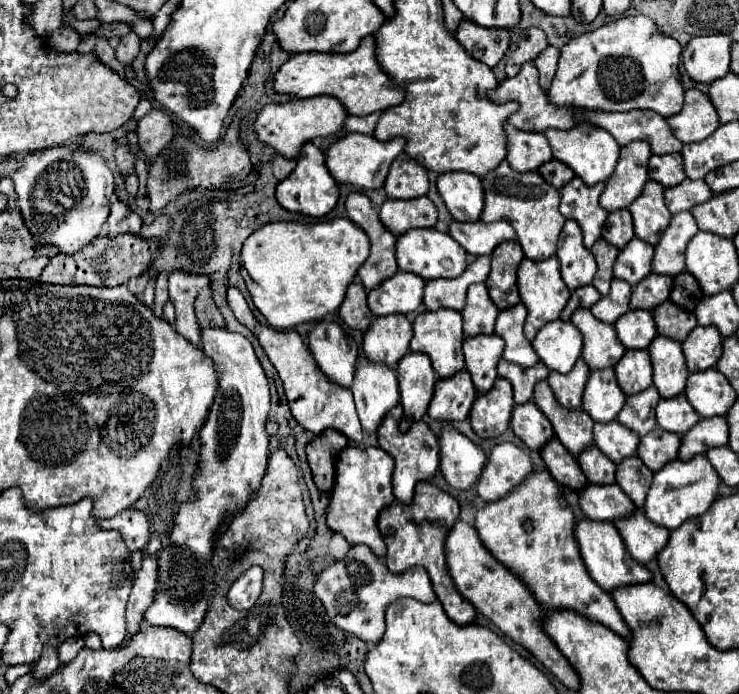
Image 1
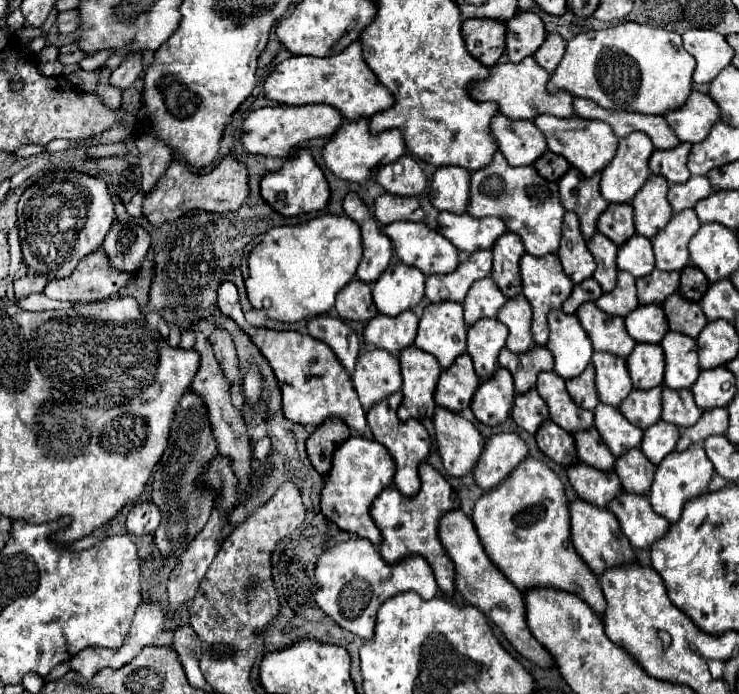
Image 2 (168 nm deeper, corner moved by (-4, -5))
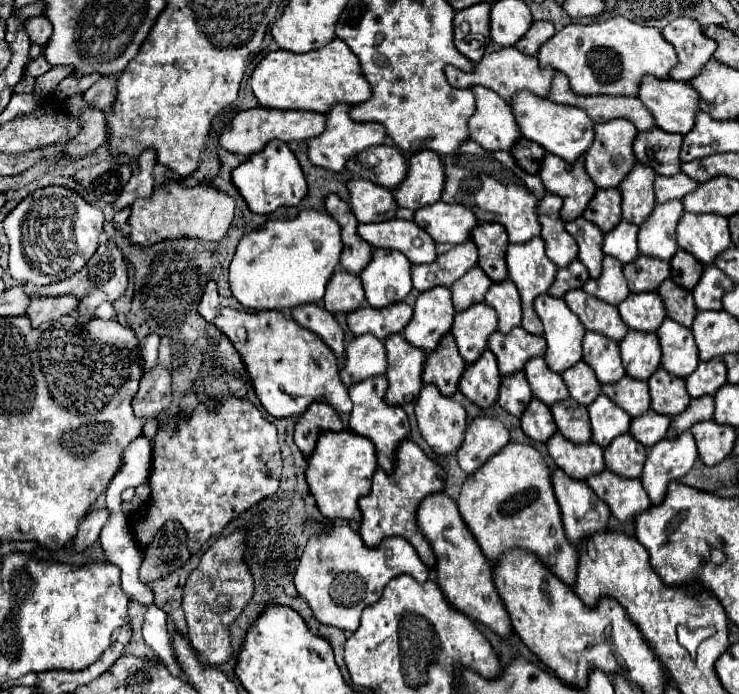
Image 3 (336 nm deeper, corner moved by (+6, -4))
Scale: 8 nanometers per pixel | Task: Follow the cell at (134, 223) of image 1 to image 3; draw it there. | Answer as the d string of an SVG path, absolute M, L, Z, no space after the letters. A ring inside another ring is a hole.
M108 241L106 245L100 245L98 247L98 251L92 255L92 259L78 271L78 273L74 273L72 277L68 277L68 279L62 279L62 281L58 281L58 283L54 283L54 285L48 285L48 287L32 287L30 285L30 289L28 289L28 295L30 297L40 297L40 295L64 295L64 293L70 293L70 295L74 295L74 297L78 297L78 307L80 307L80 321L88 321L88 319L92 319L92 315L94 315L94 309L100 305L100 303L104 303L104 301L108 301L108 303L112 303L112 301L116 301L116 299L120 299L122 295L124 295L124 291L126 291L126 287L128 287L128 269L126 269L126 259L124 259L124 255L122 255L122 251L118 249L118 245L114 243L114 241Z

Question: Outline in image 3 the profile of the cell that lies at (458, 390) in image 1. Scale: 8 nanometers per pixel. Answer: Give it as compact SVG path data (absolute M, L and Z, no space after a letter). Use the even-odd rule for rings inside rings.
M448 335L444 337L444 341L440 341L436 353L428 355L422 381L424 385L436 385L444 397L452 397L458 391L464 369L466 363L456 349L454 337Z

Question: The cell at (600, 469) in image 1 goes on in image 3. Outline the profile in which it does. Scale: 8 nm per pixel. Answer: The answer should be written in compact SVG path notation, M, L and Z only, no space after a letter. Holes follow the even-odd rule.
M564 401L564 405L556 405L552 409L554 421L558 425L558 431L572 443L588 443L592 441L592 429L588 421L588 411L582 405L576 405L576 401Z

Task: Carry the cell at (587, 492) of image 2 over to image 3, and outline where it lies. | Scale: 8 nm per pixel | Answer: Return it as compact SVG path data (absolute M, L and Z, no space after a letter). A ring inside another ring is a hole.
M556 433L546 445L556 467L576 481L586 481L588 477L604 471L604 451L596 443L572 445L570 441L564 441L560 433Z

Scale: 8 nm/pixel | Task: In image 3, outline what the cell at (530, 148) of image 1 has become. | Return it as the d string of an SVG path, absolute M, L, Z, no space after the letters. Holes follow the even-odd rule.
M492 89L472 91L476 95L476 113L468 121L470 139L486 151L512 151L522 135L510 105Z

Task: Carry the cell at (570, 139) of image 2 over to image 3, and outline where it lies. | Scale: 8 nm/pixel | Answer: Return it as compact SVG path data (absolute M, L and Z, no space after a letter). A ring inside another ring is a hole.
M520 93L520 97L516 97L516 101L512 101L510 105L514 111L516 123L520 127L520 133L526 139L544 147L548 153L562 157L564 161L576 161L594 143L594 123L582 109L556 105L550 99L540 101L540 97L532 97L532 93Z

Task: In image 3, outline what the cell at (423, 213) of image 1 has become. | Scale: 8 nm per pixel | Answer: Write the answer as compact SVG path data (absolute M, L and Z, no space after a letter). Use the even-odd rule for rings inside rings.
M364 179L348 181L348 189L352 211L360 223L388 221L396 217L398 203L392 191Z

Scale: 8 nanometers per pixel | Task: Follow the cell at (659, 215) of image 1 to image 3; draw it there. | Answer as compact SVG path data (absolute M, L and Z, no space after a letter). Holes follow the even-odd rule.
M634 165L632 173L622 181L622 219L634 225L642 225L652 209L656 207L654 199L654 179L656 173L648 165Z

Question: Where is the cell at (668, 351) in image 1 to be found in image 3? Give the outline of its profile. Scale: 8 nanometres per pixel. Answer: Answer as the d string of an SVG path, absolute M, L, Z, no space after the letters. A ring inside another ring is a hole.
M664 319L656 335L662 347L662 369L674 377L686 379L700 363L692 331L688 327L680 327L676 321Z

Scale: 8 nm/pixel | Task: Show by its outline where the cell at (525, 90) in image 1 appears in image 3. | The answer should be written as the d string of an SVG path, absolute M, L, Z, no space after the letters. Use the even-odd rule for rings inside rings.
M508 47L508 49L500 49L496 53L484 55L482 61L476 63L470 73L464 73L464 71L452 67L452 65L446 67L446 79L452 87L470 89L474 85L482 85L482 87L488 87L488 89L496 91L508 103L520 91L530 91L536 97L548 97L548 93L552 89L552 77L554 77L554 69L540 69L536 57L522 55L516 47Z

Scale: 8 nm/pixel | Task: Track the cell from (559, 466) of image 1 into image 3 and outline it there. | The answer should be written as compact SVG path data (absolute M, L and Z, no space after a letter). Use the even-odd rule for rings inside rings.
M532 399L532 403L528 405L528 409L520 417L520 421L522 421L522 431L532 441L546 443L552 437L552 433L556 433L556 423L554 423L550 409L540 405L540 401L536 401L536 399Z

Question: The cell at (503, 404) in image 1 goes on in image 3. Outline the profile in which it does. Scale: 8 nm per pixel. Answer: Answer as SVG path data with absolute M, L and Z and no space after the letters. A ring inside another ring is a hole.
M486 349L476 365L466 367L464 377L460 379L460 391L480 409L488 409L498 397L500 383L502 375L498 371L496 357L490 349Z

